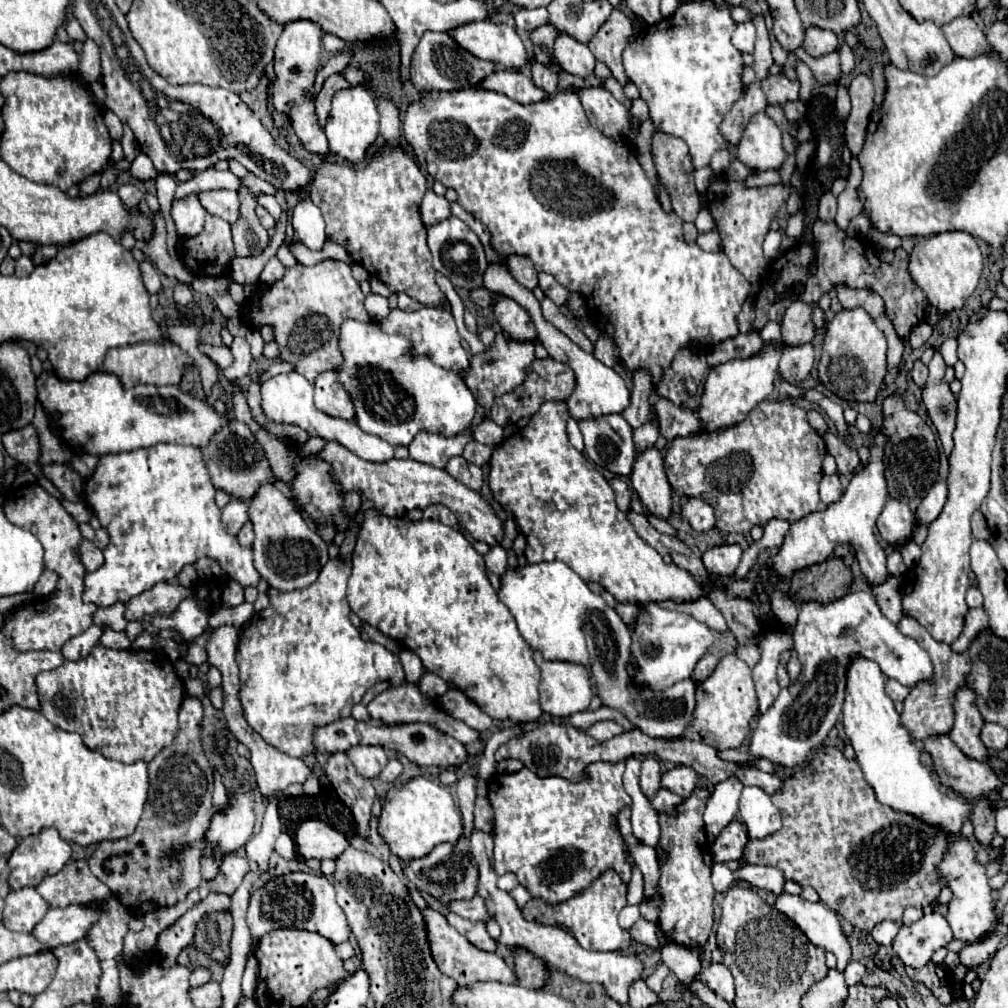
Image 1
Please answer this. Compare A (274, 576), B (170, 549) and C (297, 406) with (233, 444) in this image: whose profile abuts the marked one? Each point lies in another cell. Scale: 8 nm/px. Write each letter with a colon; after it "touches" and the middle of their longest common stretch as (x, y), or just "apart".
A: touches (259, 489)
B: touches (207, 469)
C: apart

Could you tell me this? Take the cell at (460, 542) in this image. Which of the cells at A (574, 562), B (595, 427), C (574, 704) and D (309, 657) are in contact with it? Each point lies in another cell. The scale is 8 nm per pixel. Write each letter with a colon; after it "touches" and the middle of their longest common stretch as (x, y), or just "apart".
A: apart
B: apart
C: touches (539, 681)
D: touches (347, 584)

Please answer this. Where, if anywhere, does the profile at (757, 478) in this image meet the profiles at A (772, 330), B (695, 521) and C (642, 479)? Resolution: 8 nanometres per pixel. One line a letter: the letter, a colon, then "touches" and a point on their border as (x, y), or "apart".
A: apart
B: touches (710, 504)
C: touches (667, 476)

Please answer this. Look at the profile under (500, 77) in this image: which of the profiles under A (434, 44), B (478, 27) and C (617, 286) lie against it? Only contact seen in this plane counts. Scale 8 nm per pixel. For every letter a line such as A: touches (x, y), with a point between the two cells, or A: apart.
A: touches (486, 78)
B: touches (512, 68)
C: touches (511, 98)

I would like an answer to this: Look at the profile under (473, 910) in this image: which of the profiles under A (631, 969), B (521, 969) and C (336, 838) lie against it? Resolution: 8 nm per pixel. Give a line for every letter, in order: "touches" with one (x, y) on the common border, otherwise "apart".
A: touches (485, 905)
B: apart
C: apart

